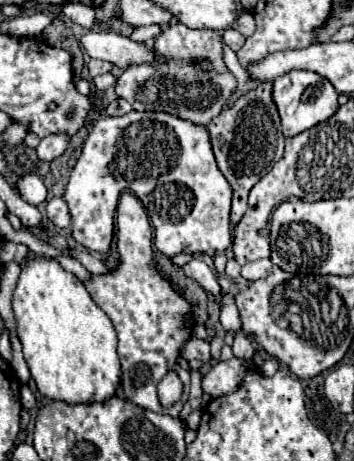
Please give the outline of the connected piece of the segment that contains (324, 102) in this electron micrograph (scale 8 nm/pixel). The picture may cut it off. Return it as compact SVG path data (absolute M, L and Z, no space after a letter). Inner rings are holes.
M292 70L292 72L272 80L272 84L274 84L272 96L278 106L278 112L282 118L282 132L286 138L292 138L304 130L310 130L312 126L328 120L338 110L338 92L326 78L322 78L316 72Z

